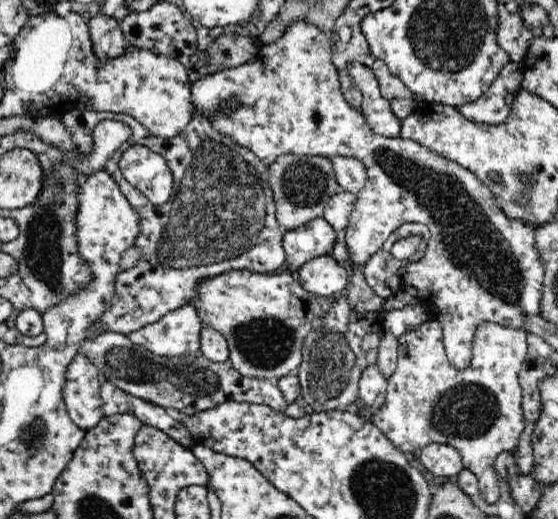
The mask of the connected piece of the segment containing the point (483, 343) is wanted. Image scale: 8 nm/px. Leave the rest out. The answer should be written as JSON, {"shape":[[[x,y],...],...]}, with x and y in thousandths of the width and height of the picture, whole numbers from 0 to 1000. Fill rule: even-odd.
{"shape":[[[769,611],[742,638],[715,649],[713,701],[694,730],[688,776],[665,802],[668,817],[724,873],[760,865],[772,854],[817,863],[830,900],[849,909],[860,927],[860,950],[871,969],[889,969],[898,956],[898,911],[885,906],[885,888],[900,871],[921,865],[943,819],[935,798],[937,753],[930,736],[930,715],[944,684],[943,647],[944,640],[928,630],[903,630],[880,618],[860,622],[849,638],[846,699],[839,709],[823,713],[801,692],[787,618]]]}

